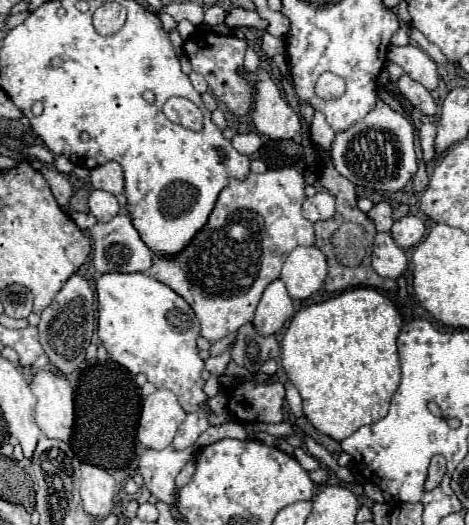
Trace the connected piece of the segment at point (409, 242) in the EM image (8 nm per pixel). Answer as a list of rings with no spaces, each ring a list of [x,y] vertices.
[[[404,216],[394,222],[390,234],[400,248],[412,248],[422,240],[424,232],[426,232],[426,226],[418,216]]]

